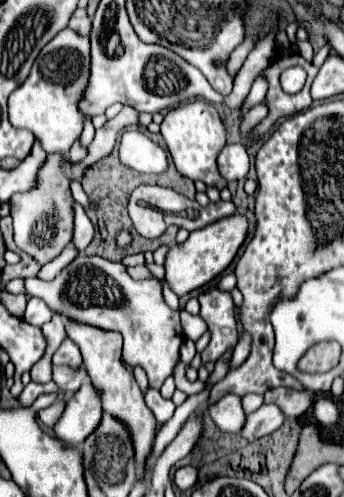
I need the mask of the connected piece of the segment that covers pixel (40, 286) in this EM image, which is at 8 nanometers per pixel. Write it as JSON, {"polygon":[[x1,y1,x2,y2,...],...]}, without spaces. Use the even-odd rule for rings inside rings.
{"polygon":[[78,252,78,256,50,282,26,278,26,290,30,296,42,298,52,312,68,320,104,330,118,330,123,338,123,360,146,370,150,388,160,388,180,362,180,346,184,342,180,312,164,302,162,282,156,278,136,282,128,276,124,264]]}

